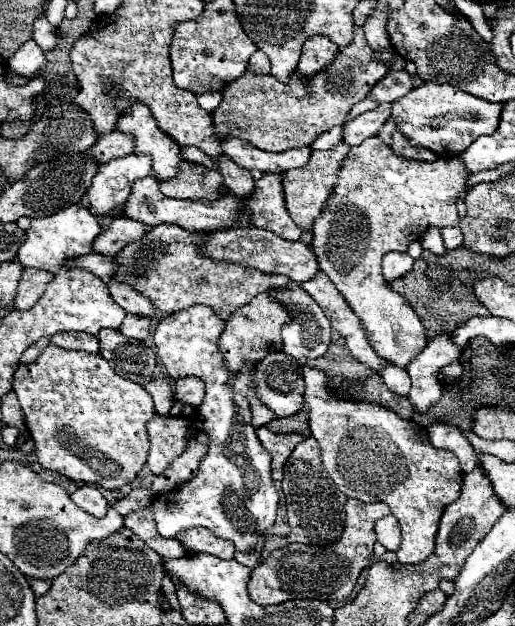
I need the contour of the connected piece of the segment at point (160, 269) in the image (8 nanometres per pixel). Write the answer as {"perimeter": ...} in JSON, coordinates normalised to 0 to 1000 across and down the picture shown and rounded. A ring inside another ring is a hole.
{"perimeter":[[[311,358],[287,367],[272,383],[252,387],[225,409],[221,441],[229,450],[256,457],[276,473],[291,476],[295,486],[322,498],[346,498],[353,492],[396,486],[408,489],[431,511],[443,511],[450,498],[482,486],[493,473],[524,466],[532,460],[551,460],[563,447],[548,438],[513,438],[493,428],[474,428],[443,419],[416,419],[388,409],[381,399],[384,374],[361,371],[346,361]]]}

